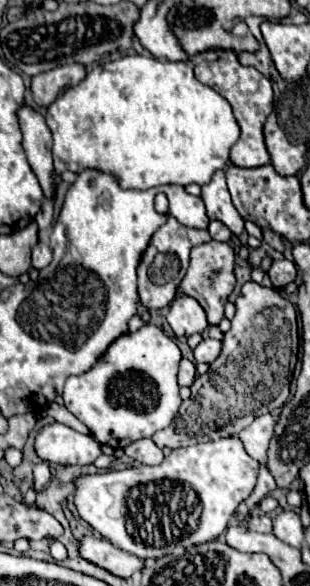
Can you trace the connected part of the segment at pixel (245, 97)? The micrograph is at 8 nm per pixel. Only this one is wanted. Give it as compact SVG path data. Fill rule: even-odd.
M205 50L197 56L191 58L195 64L195 76L201 84L211 86L217 94L221 94L233 108L235 120L241 126L241 138L239 142L231 148L231 162L233 166L243 166L243 168L255 168L269 164L269 152L263 142L263 124L265 118L273 110L273 88L271 82L251 66L243 66L233 50Z

